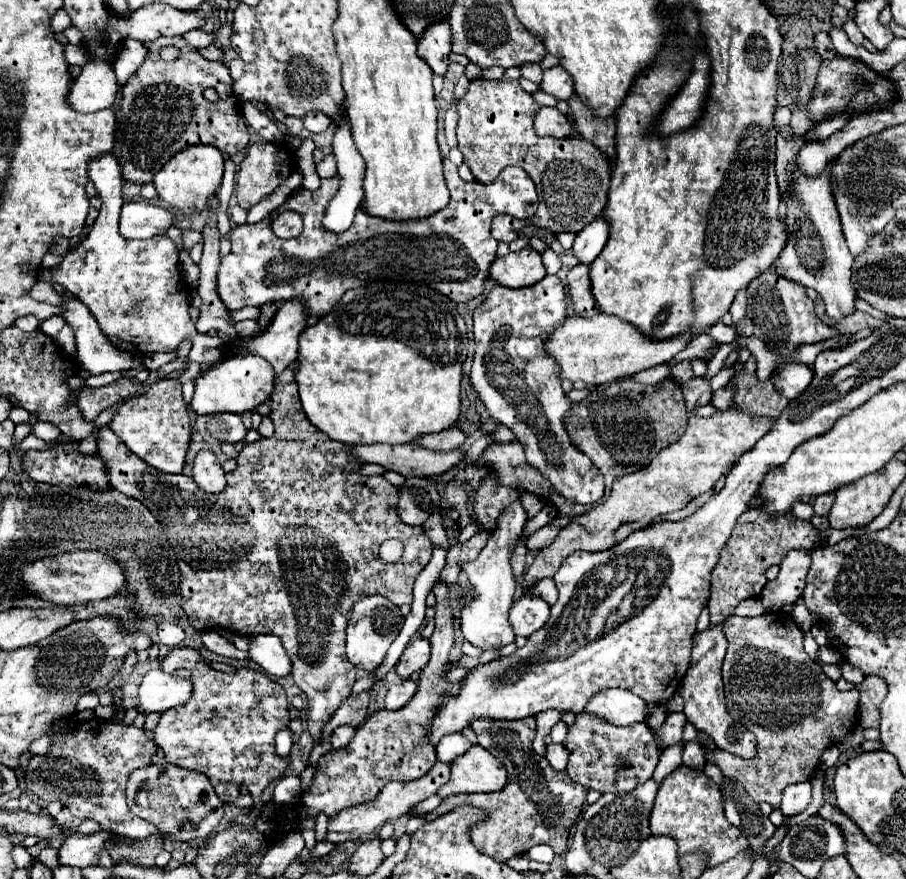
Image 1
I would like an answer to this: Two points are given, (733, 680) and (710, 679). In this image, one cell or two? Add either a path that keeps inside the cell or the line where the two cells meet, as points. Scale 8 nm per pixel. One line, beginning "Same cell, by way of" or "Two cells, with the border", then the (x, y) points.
Two cells, with the border (752, 732), (744, 725), (741, 725), (737, 717), (728, 710), (721, 675), (728, 647), (723, 633), (723, 625)

